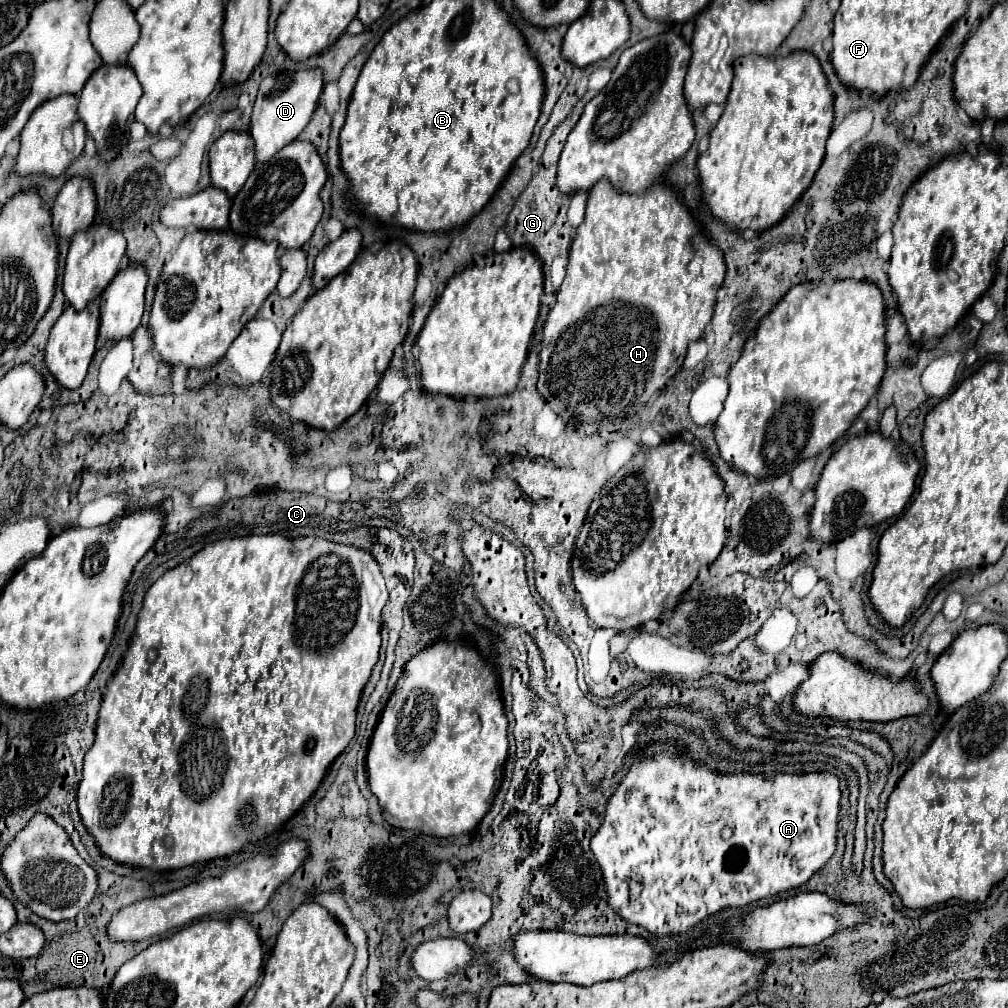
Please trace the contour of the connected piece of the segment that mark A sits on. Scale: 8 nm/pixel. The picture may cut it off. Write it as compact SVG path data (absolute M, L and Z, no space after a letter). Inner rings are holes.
M677 740L645 742L639 750L635 750L633 764L631 764L629 772L623 776L623 780L619 782L613 796L607 800L607 810L605 810L603 822L591 838L591 850L597 858L599 870L603 874L607 906L611 910L615 910L615 914L621 920L625 920L627 924L637 924L637 926L645 928L649 934L653 934L655 938L671 938L671 936L687 934L695 924L699 924L707 916L713 916L727 908L741 908L745 904L763 900L767 896L777 896L791 888L799 888L815 872L825 868L829 858L835 854L837 826L839 826L839 800L841 800L839 778L829 772L811 772L811 774L783 774L783 772L773 774L771 772L771 776L743 774L743 772L727 774L727 772L715 772L715 770L701 766L701 762L695 760L685 748L679 748ZM725 828L731 832L729 838L723 838Z

